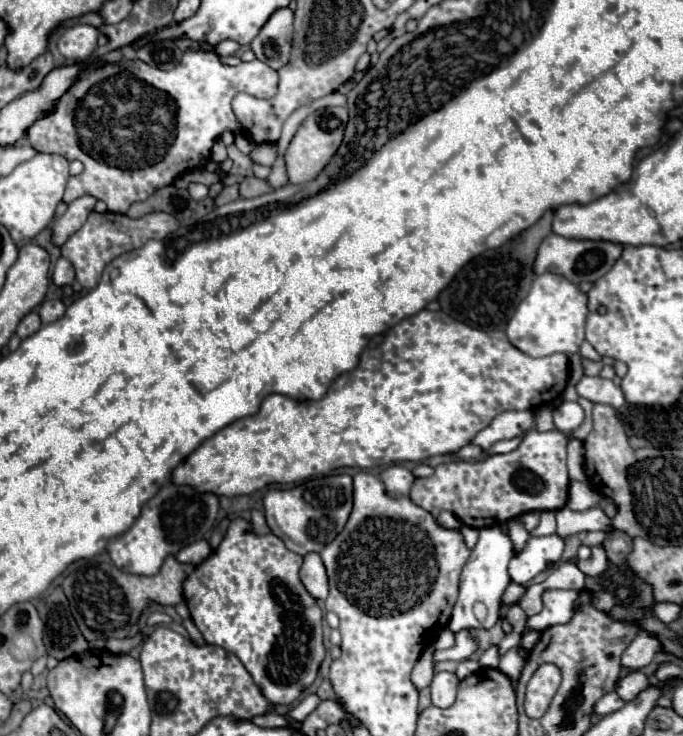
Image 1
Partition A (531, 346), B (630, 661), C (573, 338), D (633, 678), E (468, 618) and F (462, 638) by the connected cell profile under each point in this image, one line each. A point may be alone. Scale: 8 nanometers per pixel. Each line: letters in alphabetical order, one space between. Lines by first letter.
A C
B
D
E
F

